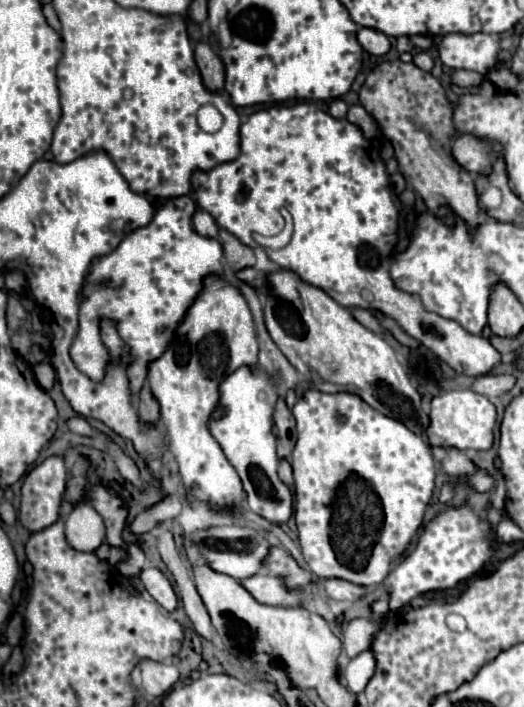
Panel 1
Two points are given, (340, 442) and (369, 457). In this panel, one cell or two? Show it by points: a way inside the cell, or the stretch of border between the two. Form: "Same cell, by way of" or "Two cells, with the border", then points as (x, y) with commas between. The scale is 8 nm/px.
Same cell, by way of (358, 447)

